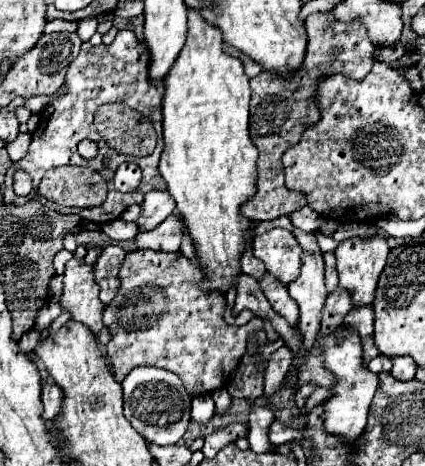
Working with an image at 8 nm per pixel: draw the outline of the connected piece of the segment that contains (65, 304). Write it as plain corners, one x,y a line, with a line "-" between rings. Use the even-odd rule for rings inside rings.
70,259
64,271
64,291
60,295
62,311
70,313
72,321
86,325
100,345
108,343
108,329
102,325
102,301
98,299
98,285
94,283
92,265

